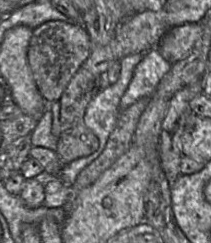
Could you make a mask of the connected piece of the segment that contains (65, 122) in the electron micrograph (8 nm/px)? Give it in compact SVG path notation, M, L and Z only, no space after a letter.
M81 66L59 99L61 132L56 152L63 167L73 160L91 155L98 149L98 138L84 122L87 106L96 93L96 77Z

